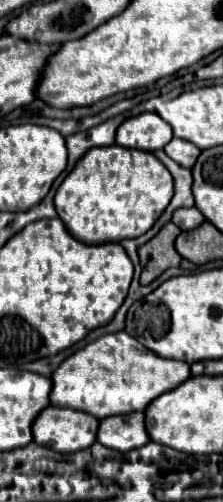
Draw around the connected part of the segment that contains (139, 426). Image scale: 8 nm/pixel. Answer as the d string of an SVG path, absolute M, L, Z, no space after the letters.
M130 413L124 417L106 417L104 421L100 421L98 443L102 443L104 447L126 453L126 451L144 447L148 441L150 437L144 425L144 413Z

